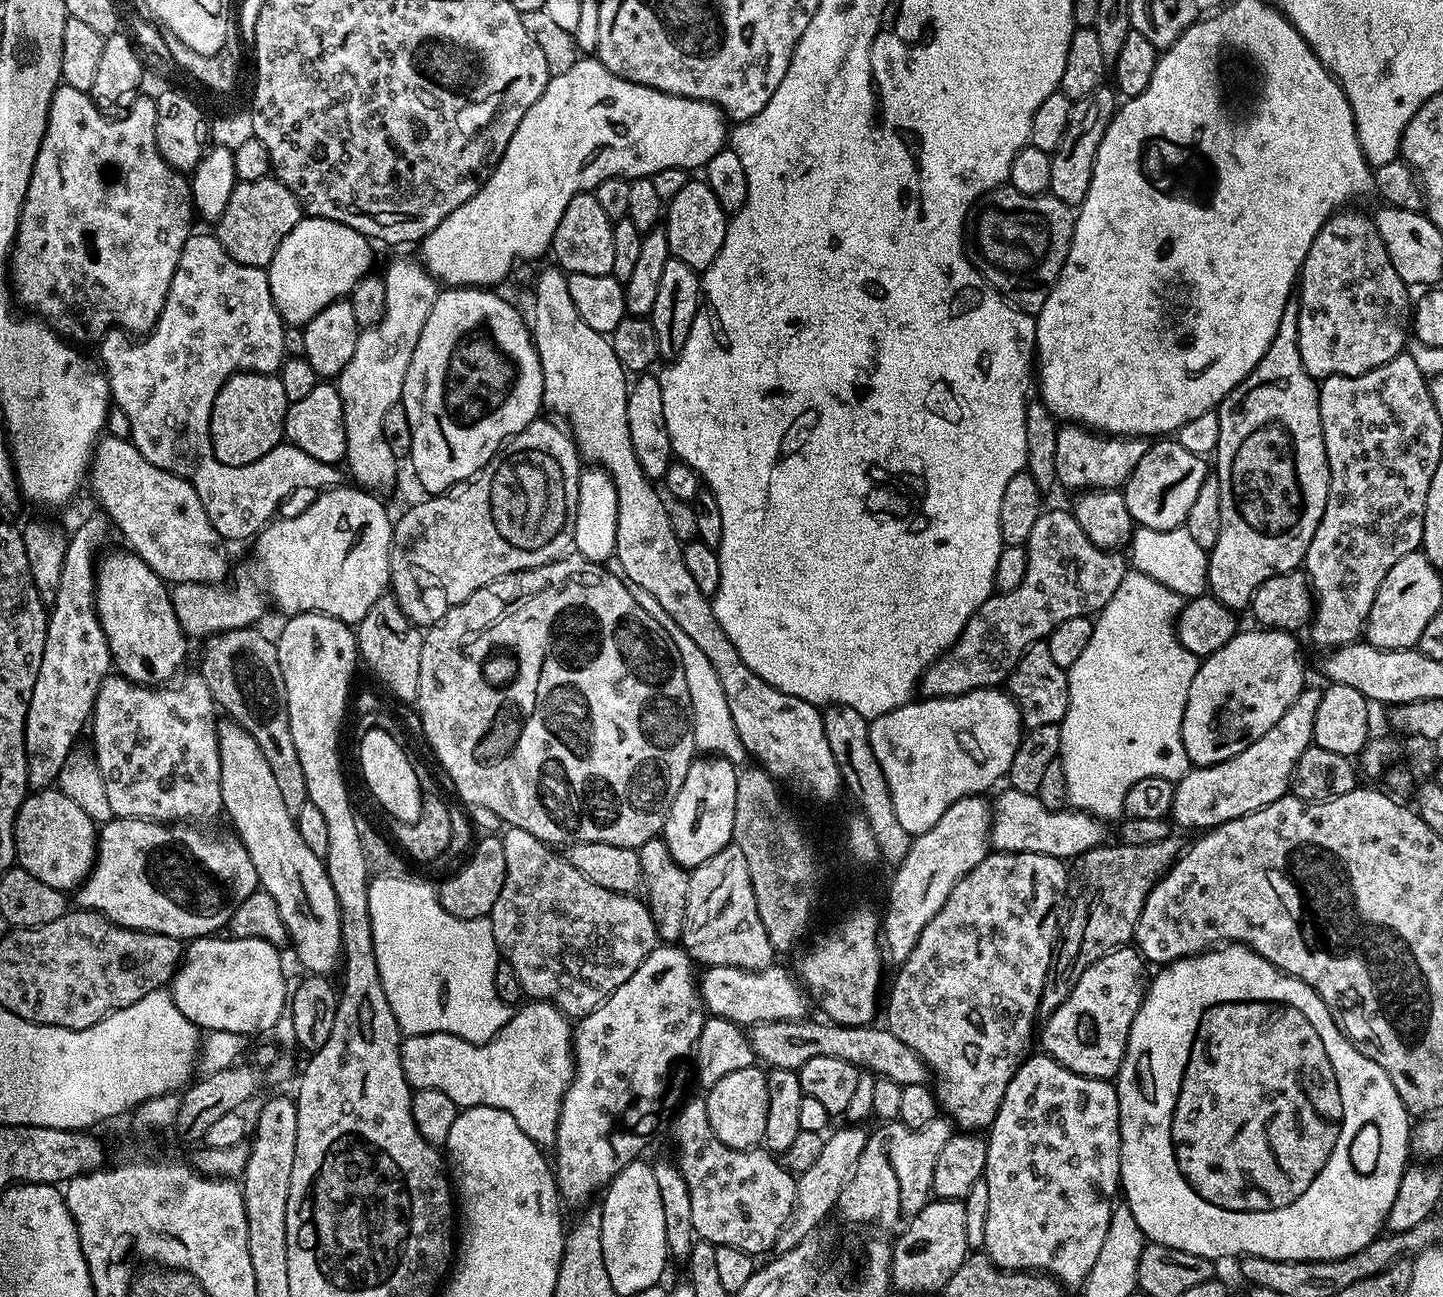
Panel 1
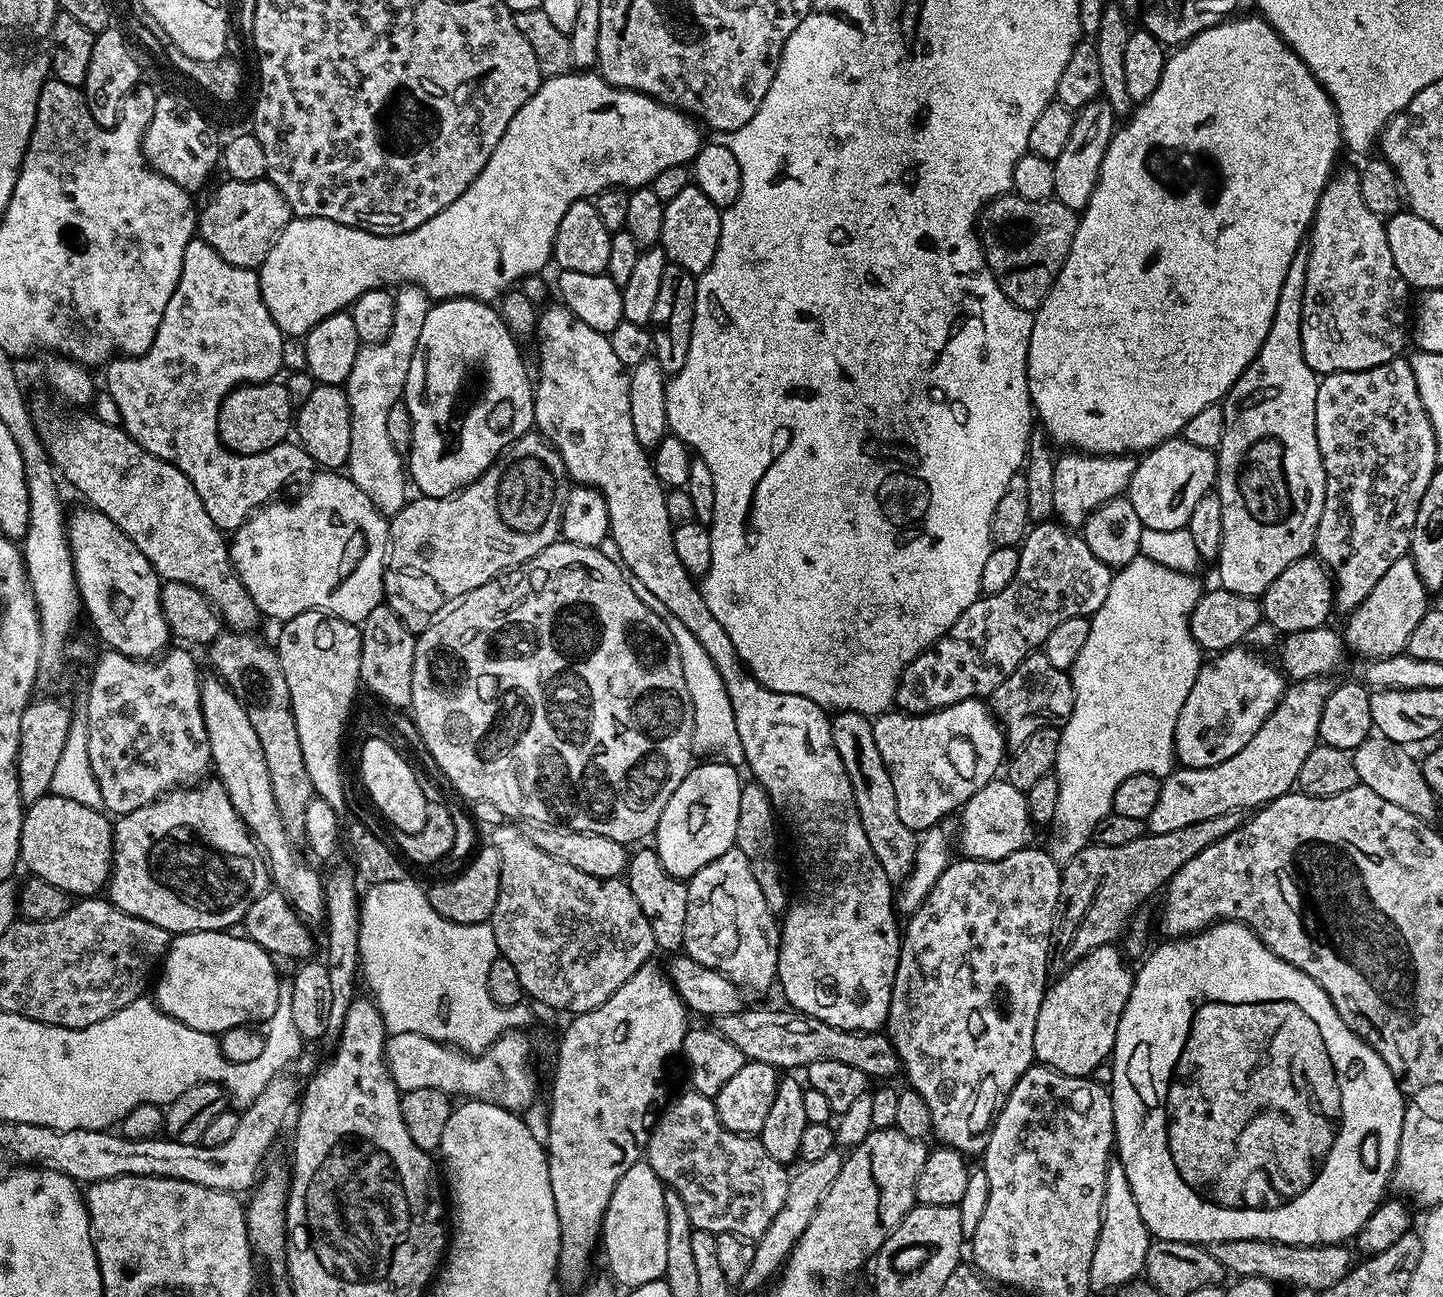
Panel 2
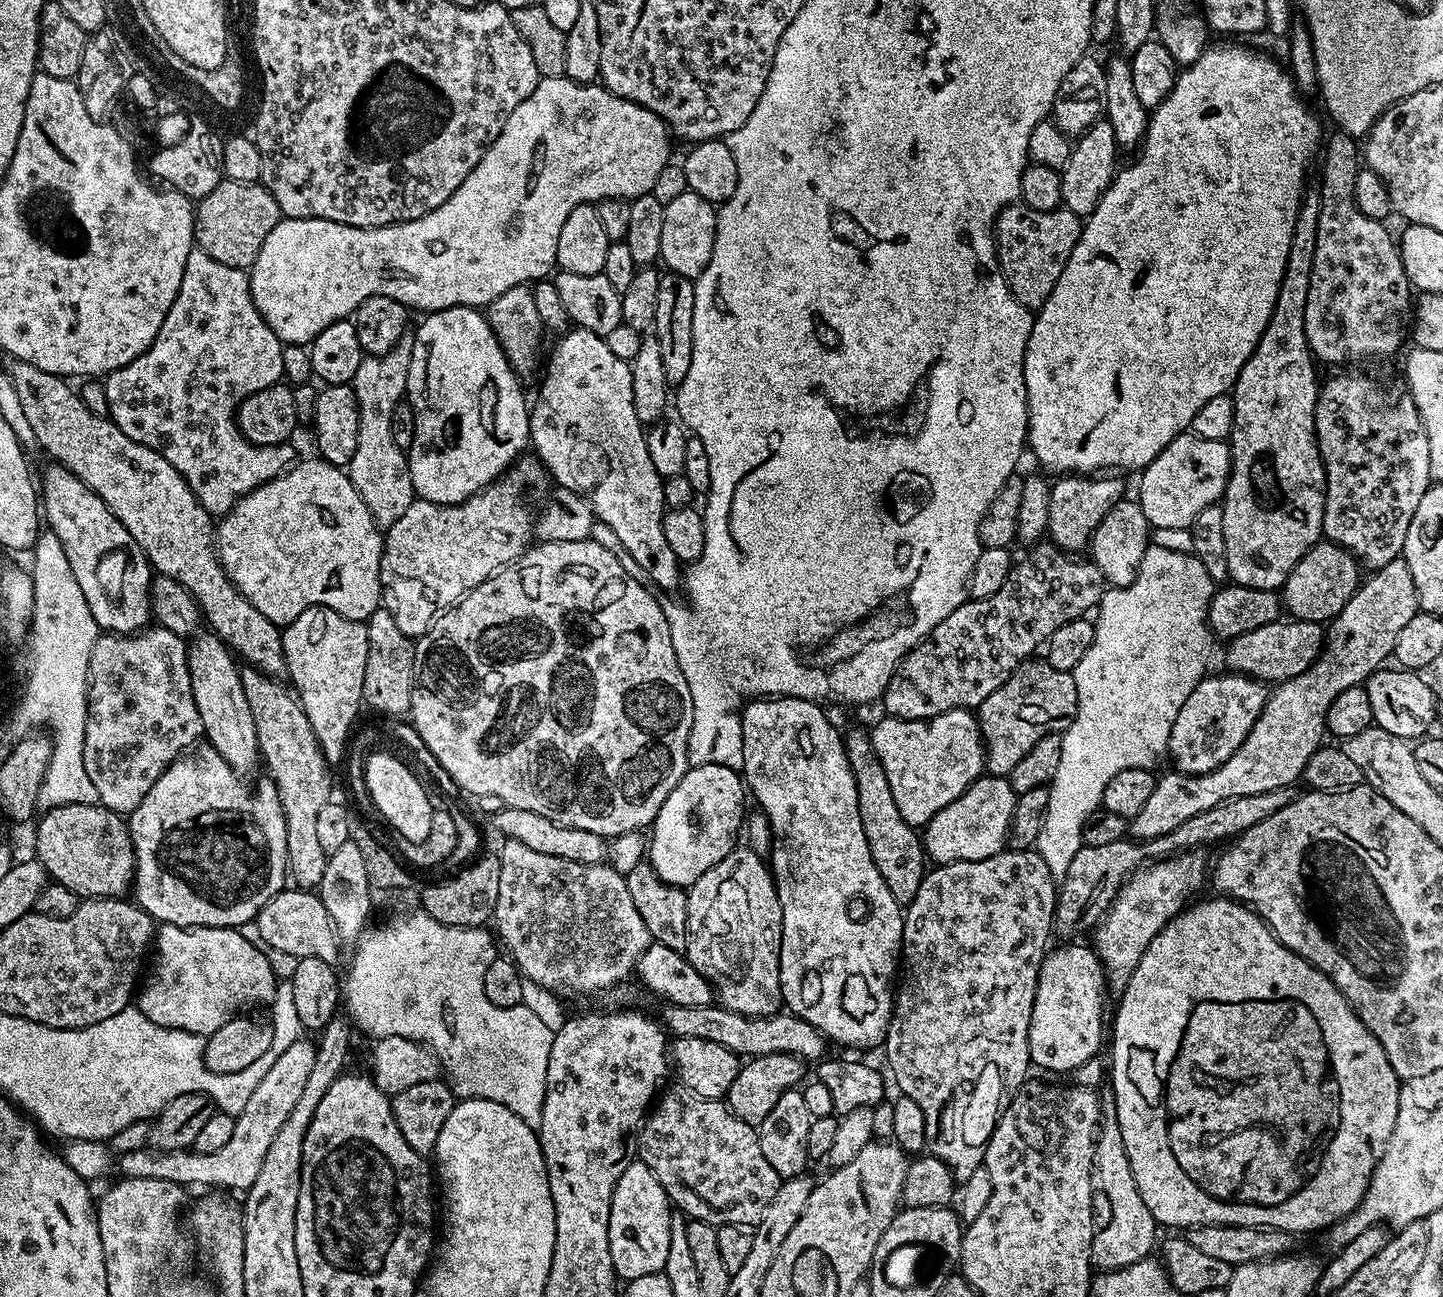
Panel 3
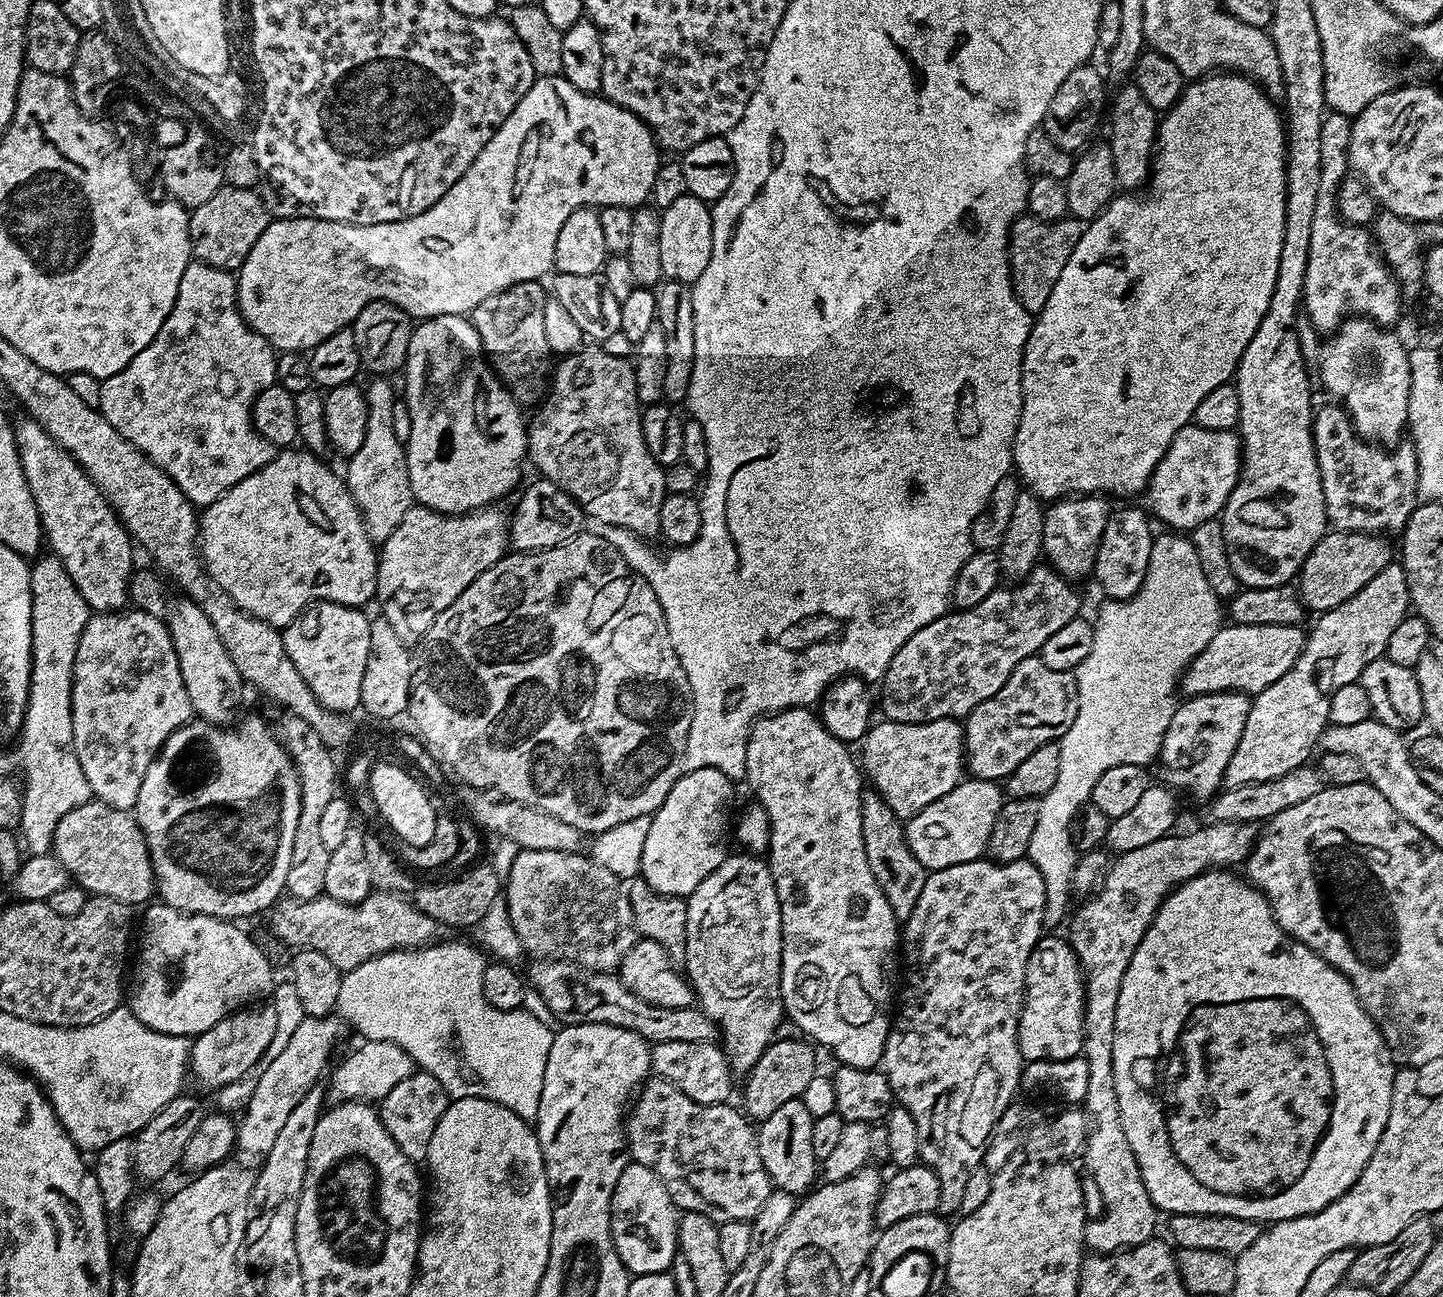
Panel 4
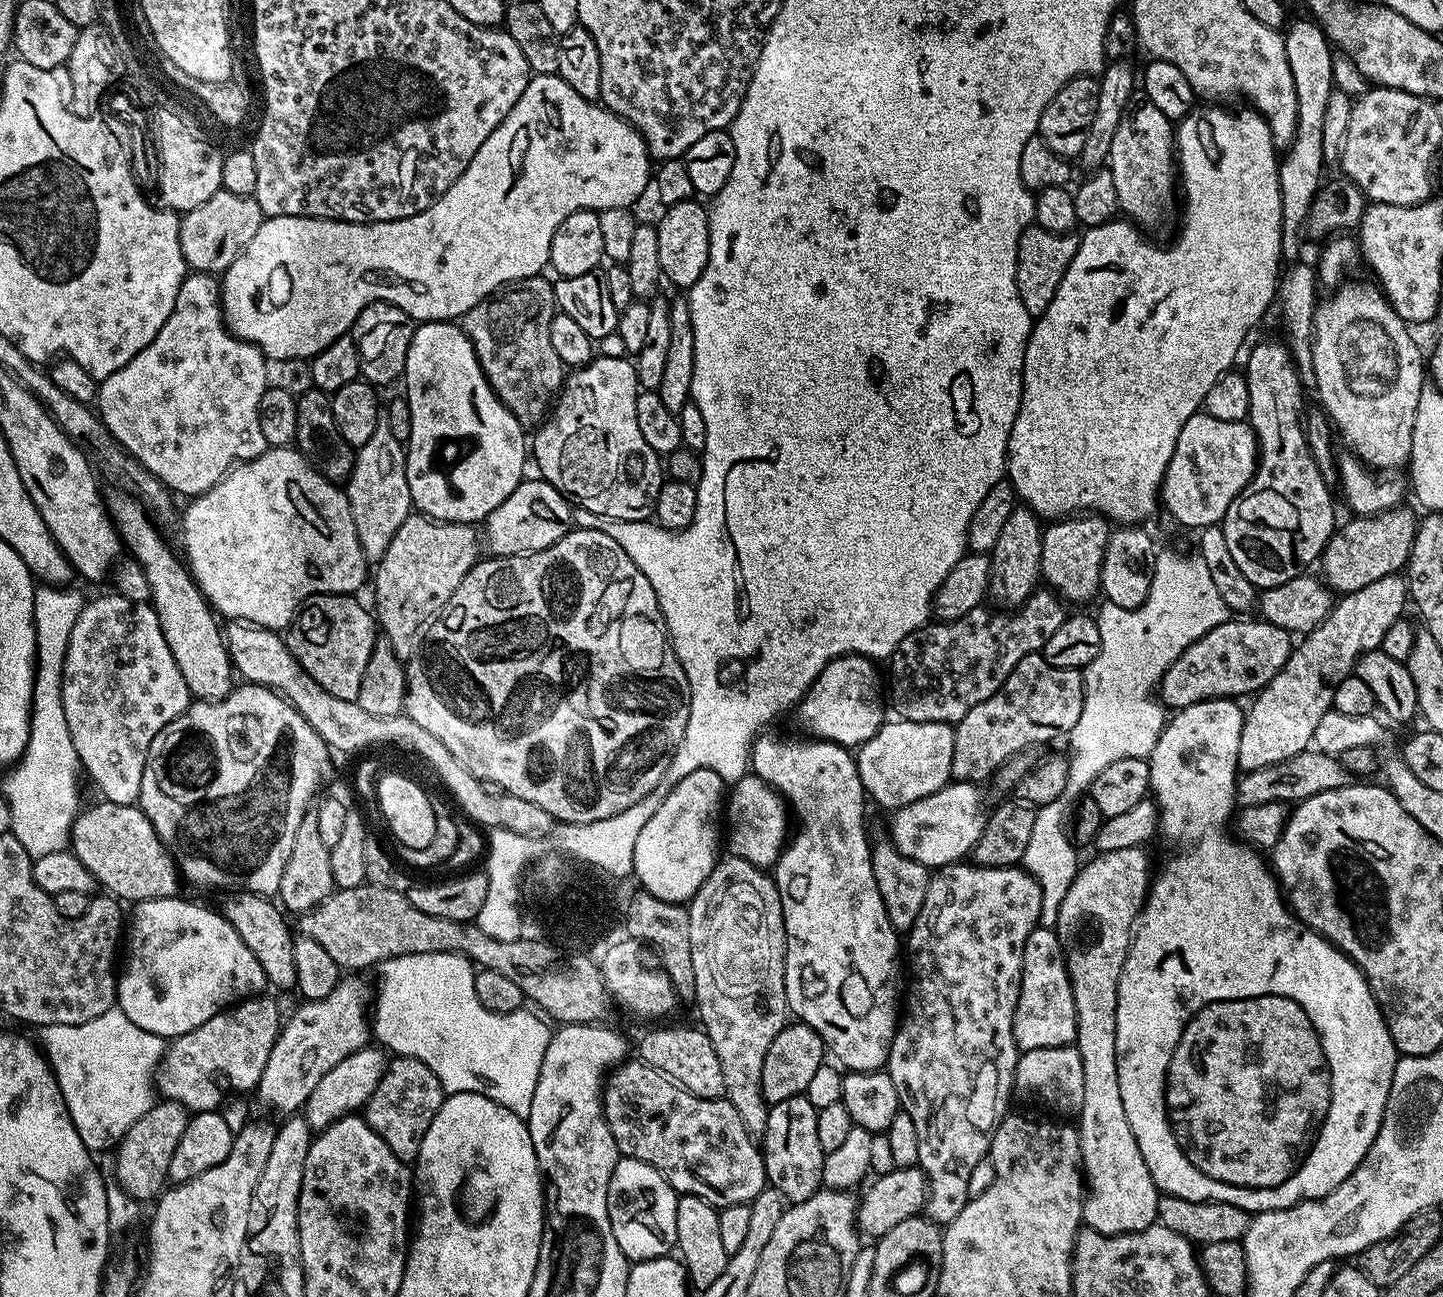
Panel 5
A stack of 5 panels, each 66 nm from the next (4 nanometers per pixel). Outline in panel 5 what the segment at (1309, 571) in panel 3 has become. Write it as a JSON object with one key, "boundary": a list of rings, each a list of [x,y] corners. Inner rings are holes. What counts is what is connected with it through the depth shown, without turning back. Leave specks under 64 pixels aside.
{"boundary":[[[1408,506],[1391,508],[1376,516],[1356,516],[1349,524],[1341,523],[1333,531],[1318,561],[1324,583],[1333,593],[1347,594],[1370,586],[1370,582],[1378,582],[1378,578],[1403,573],[1414,546],[1417,523],[1418,516]]]}

